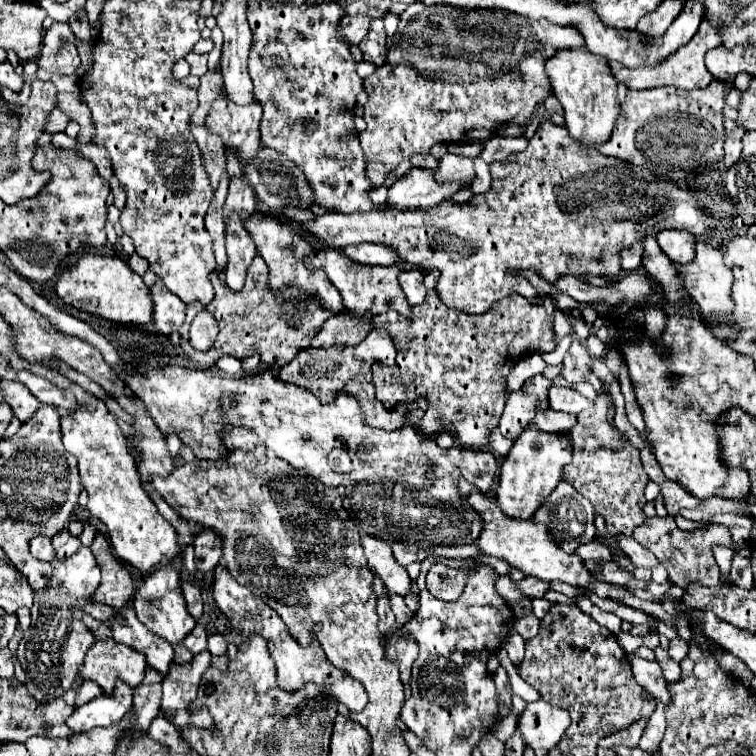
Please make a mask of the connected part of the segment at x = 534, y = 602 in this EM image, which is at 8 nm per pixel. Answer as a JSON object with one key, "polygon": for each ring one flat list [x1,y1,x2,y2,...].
{"polygon":[[531,599,531,609,533,609,533,615,537,617,537,619,543,619,545,615,547,615,547,611,549,611,549,601,547,599]]}

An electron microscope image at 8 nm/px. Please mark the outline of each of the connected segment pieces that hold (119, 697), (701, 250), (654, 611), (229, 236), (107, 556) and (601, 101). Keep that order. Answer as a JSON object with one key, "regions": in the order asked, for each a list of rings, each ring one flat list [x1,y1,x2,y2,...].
{"regions":[[[117,679,115,691,111,695,99,695,97,699,89,701,89,705,75,707,73,715,67,719,67,725,75,733,83,733,93,727,117,725,131,709,131,699,133,687,127,685,123,679]],[[697,241,695,243,695,259,687,265,679,265,677,267,677,275,679,279,685,283,685,289,687,293,695,299,695,303,701,307,703,315,709,315,709,313,721,313,721,315,727,315,731,319,731,325,739,327,733,317,731,317,731,309,733,309,733,303,731,303,731,283,733,283,733,273,731,269,723,263,723,255,713,249,709,243,705,241]],[[463,477,459,479,459,493,461,493,461,497,479,513,479,517,483,519,481,535,479,535,479,539,475,541,477,549,479,549,483,555,499,557,499,559,507,561,511,567,521,569,525,575,533,575,533,577,539,577,539,579,543,579,543,581,559,579,559,581,563,581,563,583,589,589,589,591,597,593,599,597,613,599,613,601,619,601,619,603,629,605,629,607,633,607,633,609,639,609,639,611,643,611,643,613,649,613,649,615,657,617,659,621,663,621,663,623,667,623,667,625,675,625,675,623,677,623,677,615,675,615,673,601,649,603,649,601,643,601,643,599,635,597,635,595,629,593,625,587,617,587,617,585,609,585,609,583,599,583,599,581,595,581,593,575,585,569,583,561,581,561,575,553,565,553,563,549,559,549,559,547,551,541,547,529,545,529,541,523,535,523,535,521,509,521,509,517,505,517,505,515,497,509,497,503,493,501,493,497,489,497,487,493,481,493,475,485,471,485,471,483,465,481]],[[231,217,226,224,226,250,229,255,229,263,227,263,227,285,233,291,241,291,245,285,245,275,247,275,247,267,251,265,257,249,252,238,247,235,247,231,243,226,243,221,239,221,239,217]],[[97,533,91,549,93,549,93,555,97,557,97,563,103,573,101,585,97,587,93,601,105,603,119,611,129,603,129,599,133,595,133,589,135,589,133,577,131,577,129,569,125,567,125,563,113,555,111,543,103,533]],[[573,49,555,53,545,63,545,71,549,73,555,97,563,105,565,127,569,129,569,135,587,147,597,147,609,141,619,113,617,83,609,71,609,63,587,49]]]}

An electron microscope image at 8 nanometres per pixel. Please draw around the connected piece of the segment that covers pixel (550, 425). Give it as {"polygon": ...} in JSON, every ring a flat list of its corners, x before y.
{"polygon":[[547,409,543,413,537,415,535,421,529,423,529,427,537,427,537,431,545,431,545,433,555,433,561,429,569,429,575,425,575,415,569,413,557,413,553,409]]}

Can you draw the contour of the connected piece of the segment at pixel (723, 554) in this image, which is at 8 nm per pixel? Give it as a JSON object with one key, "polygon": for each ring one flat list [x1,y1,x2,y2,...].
{"polygon":[[713,547,713,555,715,561,721,569,721,583,725,583,729,579,729,571,731,571,731,563,733,563,733,551,729,547]]}

